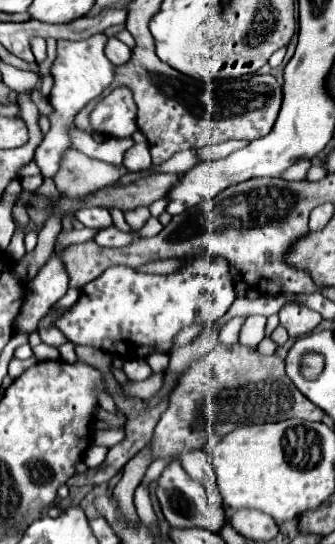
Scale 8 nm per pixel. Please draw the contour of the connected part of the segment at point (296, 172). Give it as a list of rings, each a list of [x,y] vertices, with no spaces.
[[[301,160],[299,164],[293,164],[293,166],[283,174],[283,178],[285,178],[285,180],[305,180],[309,168],[311,168],[311,162]]]

